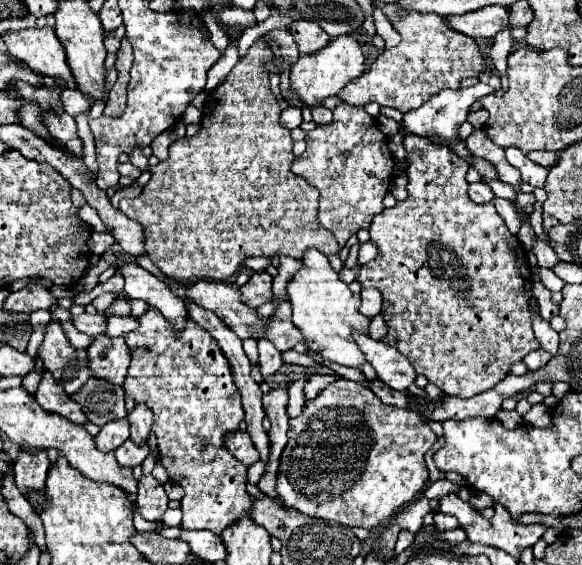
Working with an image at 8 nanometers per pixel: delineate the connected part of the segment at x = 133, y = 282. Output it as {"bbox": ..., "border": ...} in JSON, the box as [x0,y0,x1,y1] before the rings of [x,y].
{"bbox":[119,261,187,329],"border":[[[123,261],[119,265],[119,271],[125,279],[125,295],[131,299],[143,299],[145,303],[157,307],[163,317],[175,325],[175,329],[183,329],[183,323],[187,319],[187,309],[183,299],[175,297],[171,289],[159,281],[155,275],[139,267],[137,263]]]}

